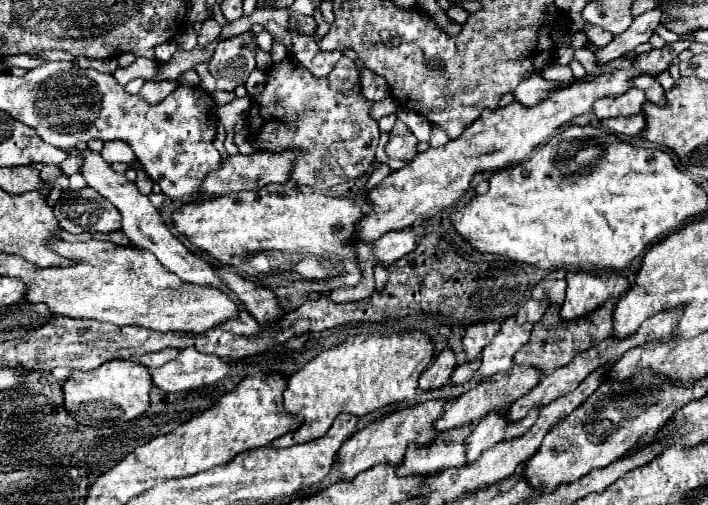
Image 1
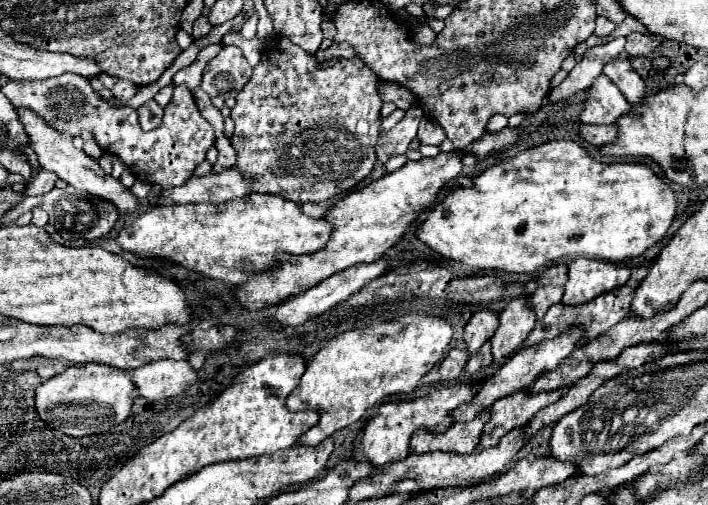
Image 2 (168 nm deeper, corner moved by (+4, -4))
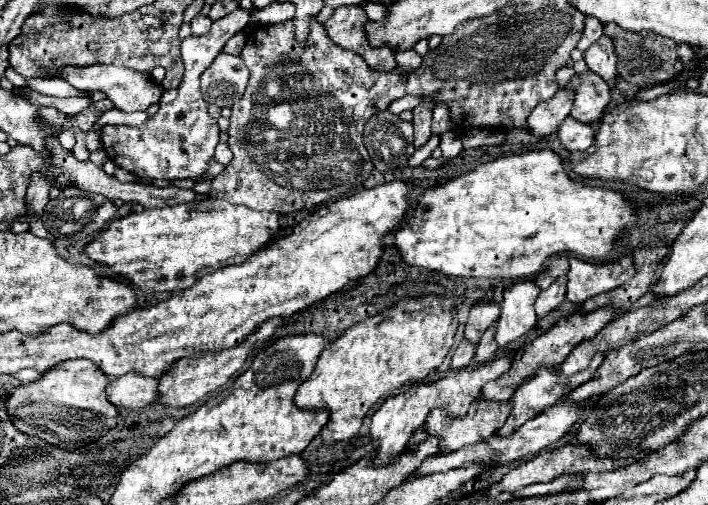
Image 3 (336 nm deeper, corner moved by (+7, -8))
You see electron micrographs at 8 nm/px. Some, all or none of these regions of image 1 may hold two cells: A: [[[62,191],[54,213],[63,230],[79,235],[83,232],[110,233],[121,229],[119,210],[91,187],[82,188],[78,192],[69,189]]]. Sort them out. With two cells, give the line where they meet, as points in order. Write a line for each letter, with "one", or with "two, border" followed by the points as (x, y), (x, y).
A: one

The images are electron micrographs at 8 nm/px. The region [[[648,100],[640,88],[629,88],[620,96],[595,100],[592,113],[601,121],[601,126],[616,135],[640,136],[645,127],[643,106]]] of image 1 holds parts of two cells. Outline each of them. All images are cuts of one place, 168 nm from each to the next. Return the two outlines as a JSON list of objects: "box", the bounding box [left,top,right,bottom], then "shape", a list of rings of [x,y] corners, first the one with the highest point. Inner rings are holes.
[{"box":[591,87,648,122],"shape":[[[632,87],[620,96],[604,97],[595,100],[591,112],[602,122],[609,118],[633,116],[643,113],[643,106],[647,102],[648,100],[643,90]]]},{"box":[601,113,645,137],"shape":[[[645,113],[626,117],[609,118],[601,122],[601,126],[610,133],[616,133],[616,135],[626,134],[631,137],[640,136],[645,124]]]}]

